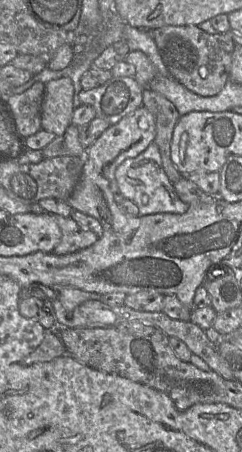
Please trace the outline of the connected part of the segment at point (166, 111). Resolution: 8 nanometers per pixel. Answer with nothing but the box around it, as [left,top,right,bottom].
[142,88,183,183]

